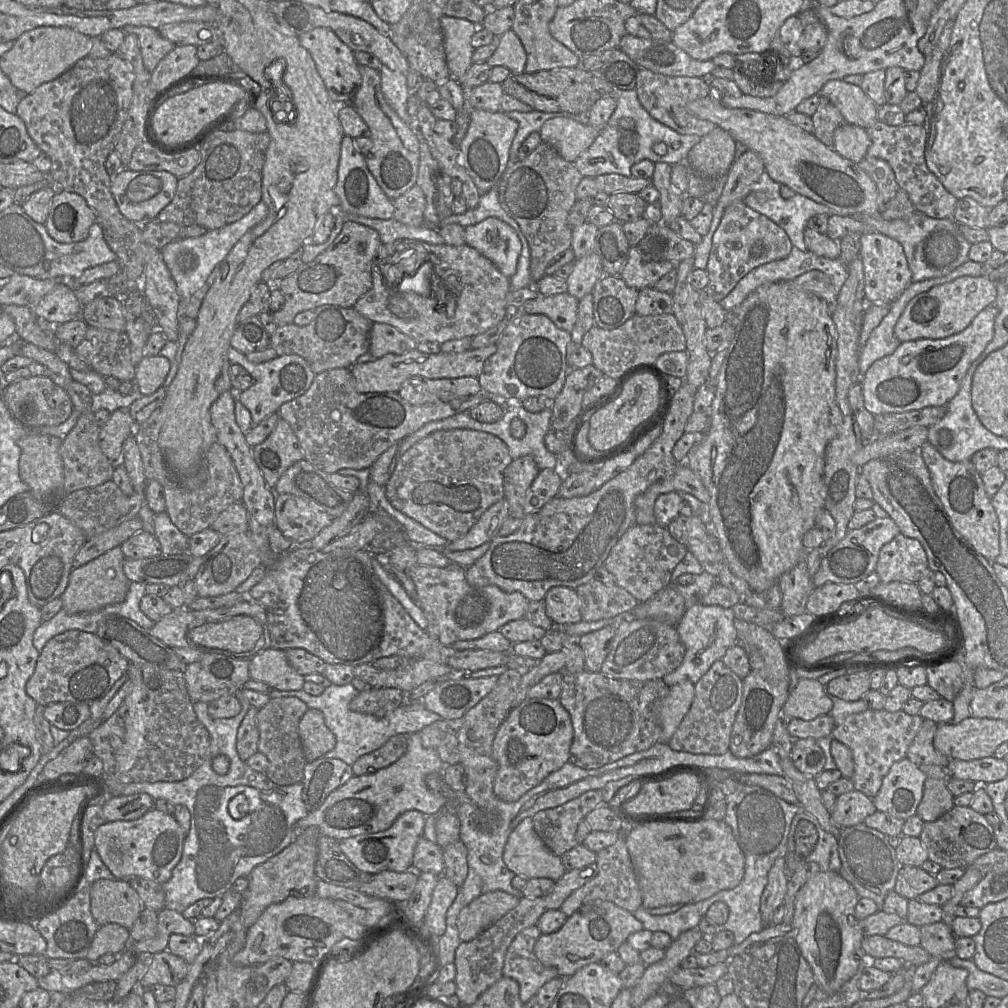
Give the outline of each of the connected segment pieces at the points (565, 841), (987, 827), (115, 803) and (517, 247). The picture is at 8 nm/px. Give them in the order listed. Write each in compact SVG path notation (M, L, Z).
M590 790L555 808L537 812L532 817L535 832L556 856L561 857L578 843L575 837L579 823L602 805L599 790Z
M953 806L949 811L932 822L924 822L920 841L925 847L928 860L939 864L943 869L967 868L980 856L997 848L993 826L985 815L970 806Z
M146 793L120 795L107 798L102 805L107 822L131 821L154 808L154 798Z
M496 217L464 227L465 242L511 278L516 272L522 245L516 231Z

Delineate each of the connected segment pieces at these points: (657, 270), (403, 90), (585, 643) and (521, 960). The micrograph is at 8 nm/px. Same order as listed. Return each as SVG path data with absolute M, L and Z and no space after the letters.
M632 246L619 275L629 287L642 290L652 287L675 266L676 264L670 261L647 260L638 246Z
M385 65L379 69L379 72L381 76L381 90L385 99L416 134L416 130L420 130L418 119L416 116L409 115L407 111L407 102L410 96L407 74L394 71Z
M607 626L577 638L585 658L585 671L593 673L601 671L615 633L616 626Z
M537 925L520 931L507 949L503 976L516 980L519 984L519 997L525 1004L541 986L558 977L554 967L544 966L534 953L534 945L541 935Z

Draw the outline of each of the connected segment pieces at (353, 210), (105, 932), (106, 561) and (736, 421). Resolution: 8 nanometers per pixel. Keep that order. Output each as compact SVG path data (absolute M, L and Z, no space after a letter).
M344 135L341 142L341 154L338 166L338 179L335 193L340 199L342 213L367 218L388 220L394 216L393 200L388 198L369 171L364 155L354 144L354 139Z
M116 923L101 925L91 943L86 959L97 961L104 954L119 955L130 944L129 929Z
M120 546L107 551L88 563L72 569L68 585L60 596L62 609L69 614L95 612L125 600L131 581L123 571L125 556Z
M785 282L759 286L731 311L734 313L734 335L725 350L717 375L715 396L710 406L709 428L697 450L693 454L687 454L685 464L701 479L709 493L707 513L711 522L711 535L716 537L730 570L745 580L752 591L762 592L777 584L782 574L805 559L806 548L803 545L803 537L814 527L817 514L824 509L825 452L828 444L838 435L843 421L843 415L835 398L837 332L830 310L821 299Z

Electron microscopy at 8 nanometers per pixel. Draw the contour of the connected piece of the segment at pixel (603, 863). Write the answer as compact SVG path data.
M620 832L620 838L613 845L597 852L595 864L598 869L597 875L571 893L562 903L560 911L569 917L583 904L592 900L609 901L631 913L641 907L642 894L626 848L624 834Z

